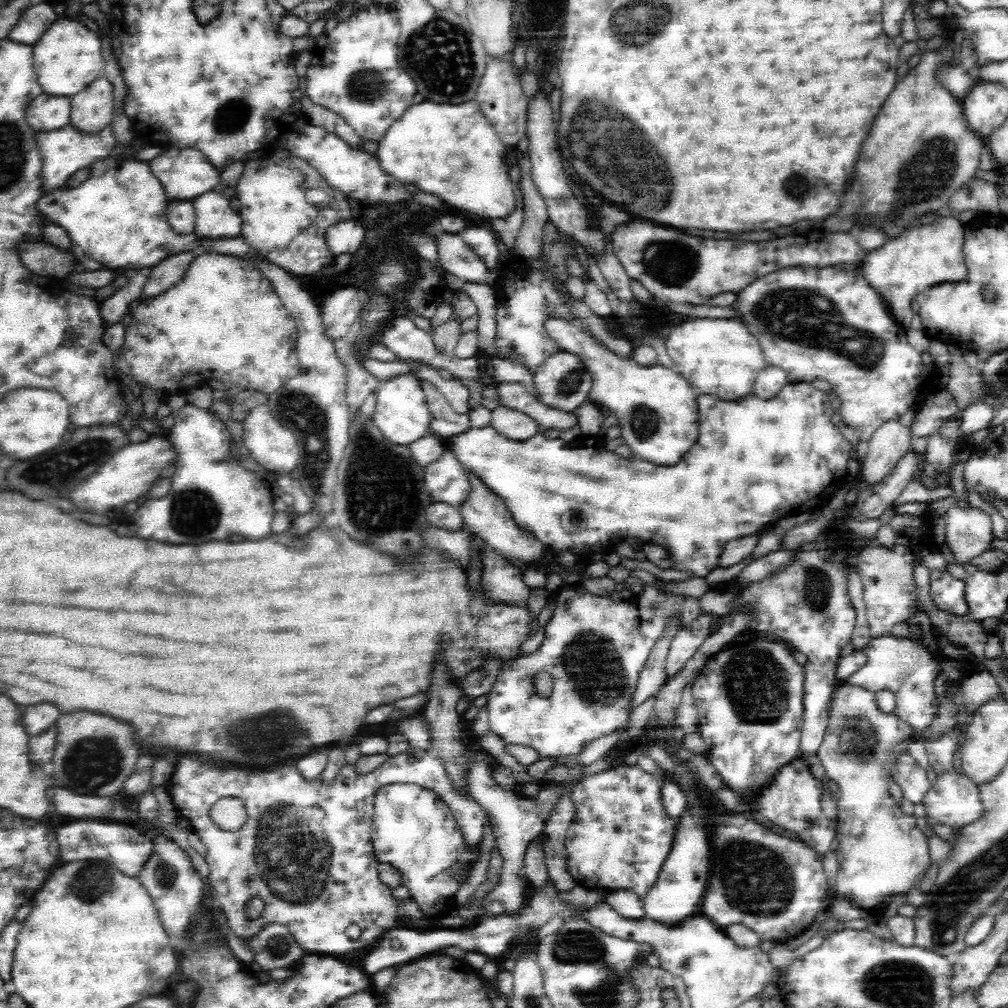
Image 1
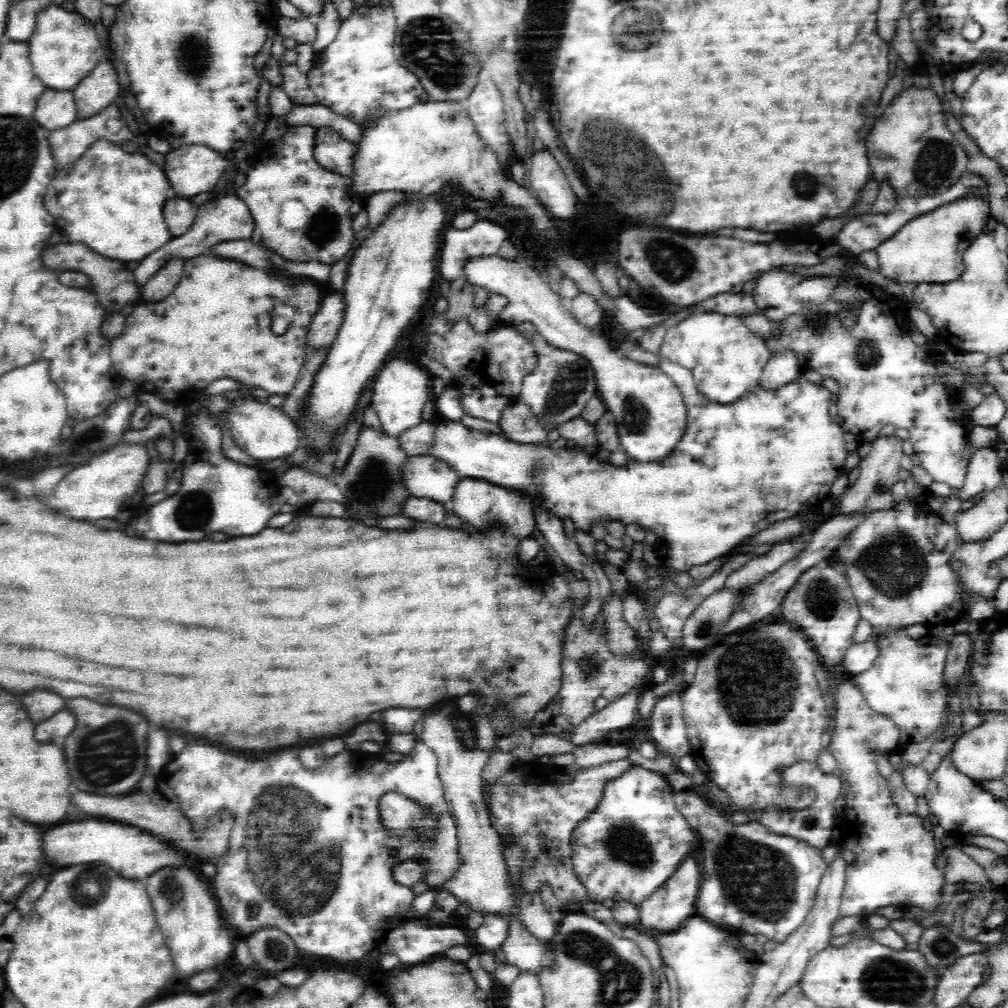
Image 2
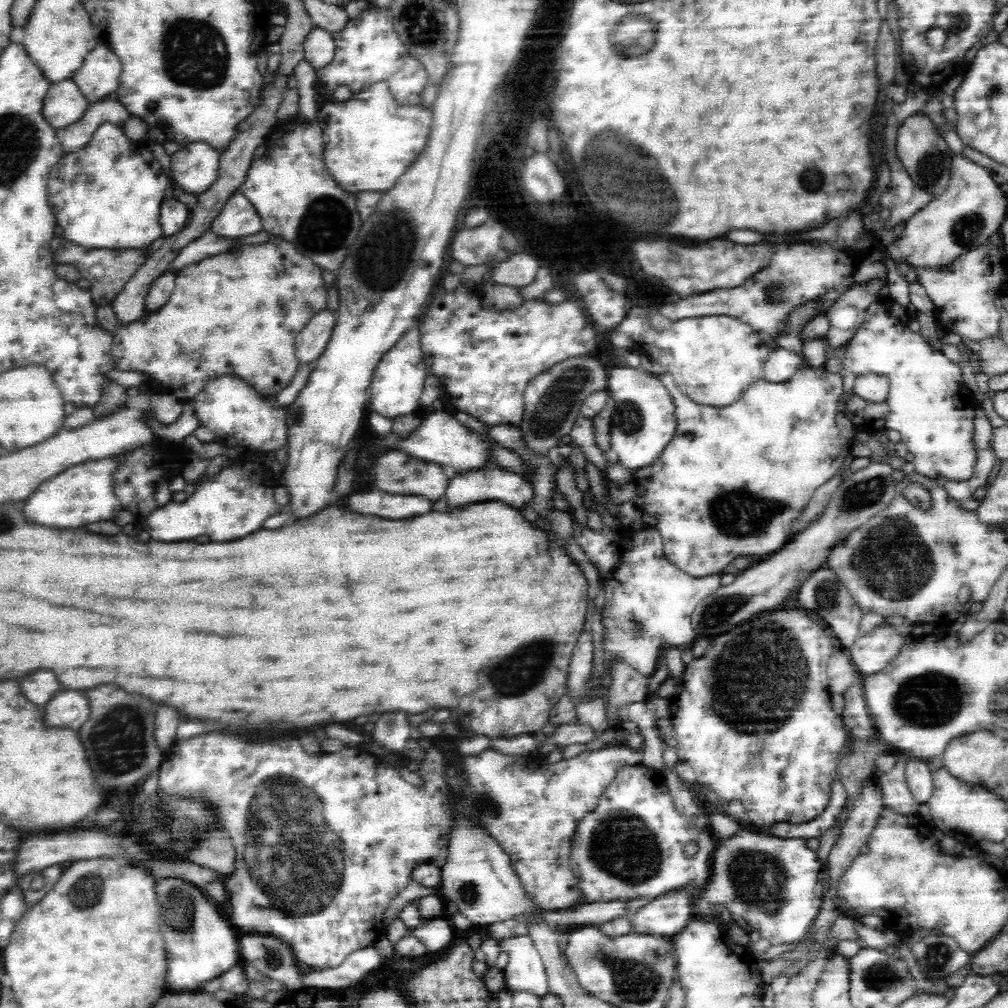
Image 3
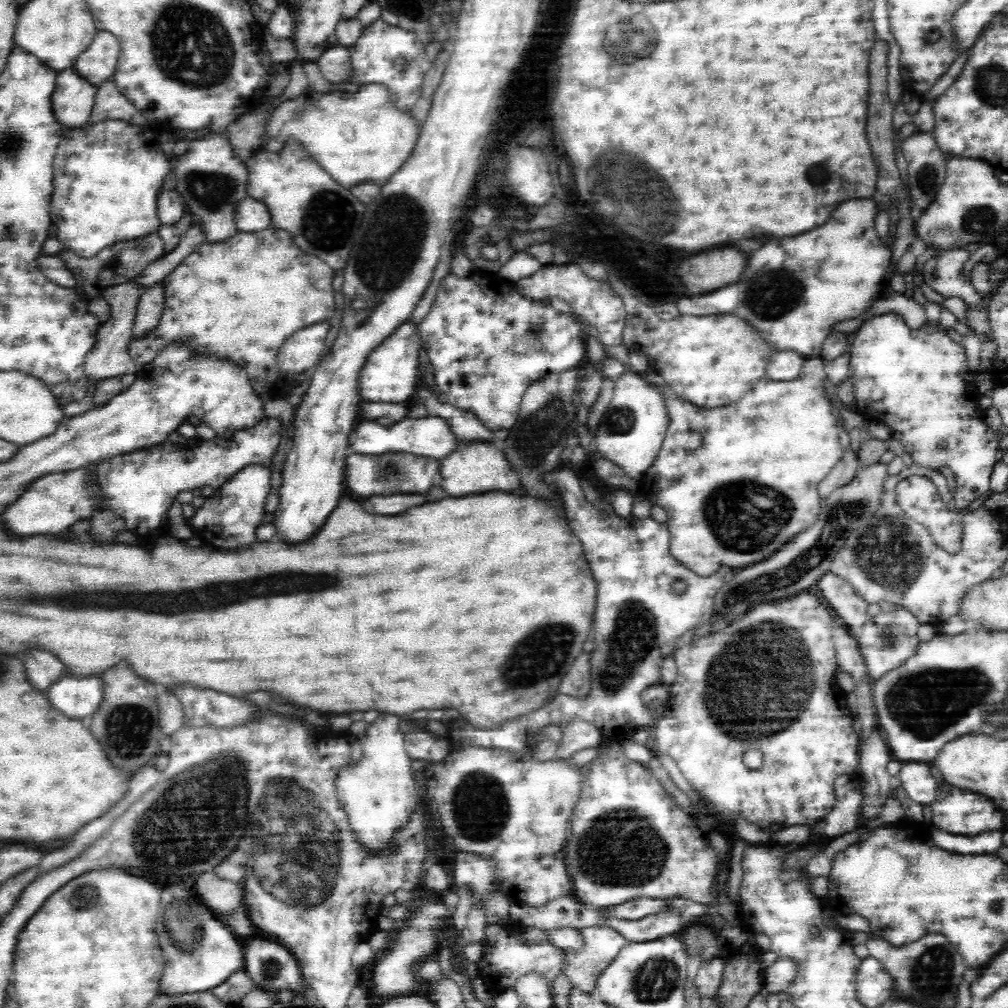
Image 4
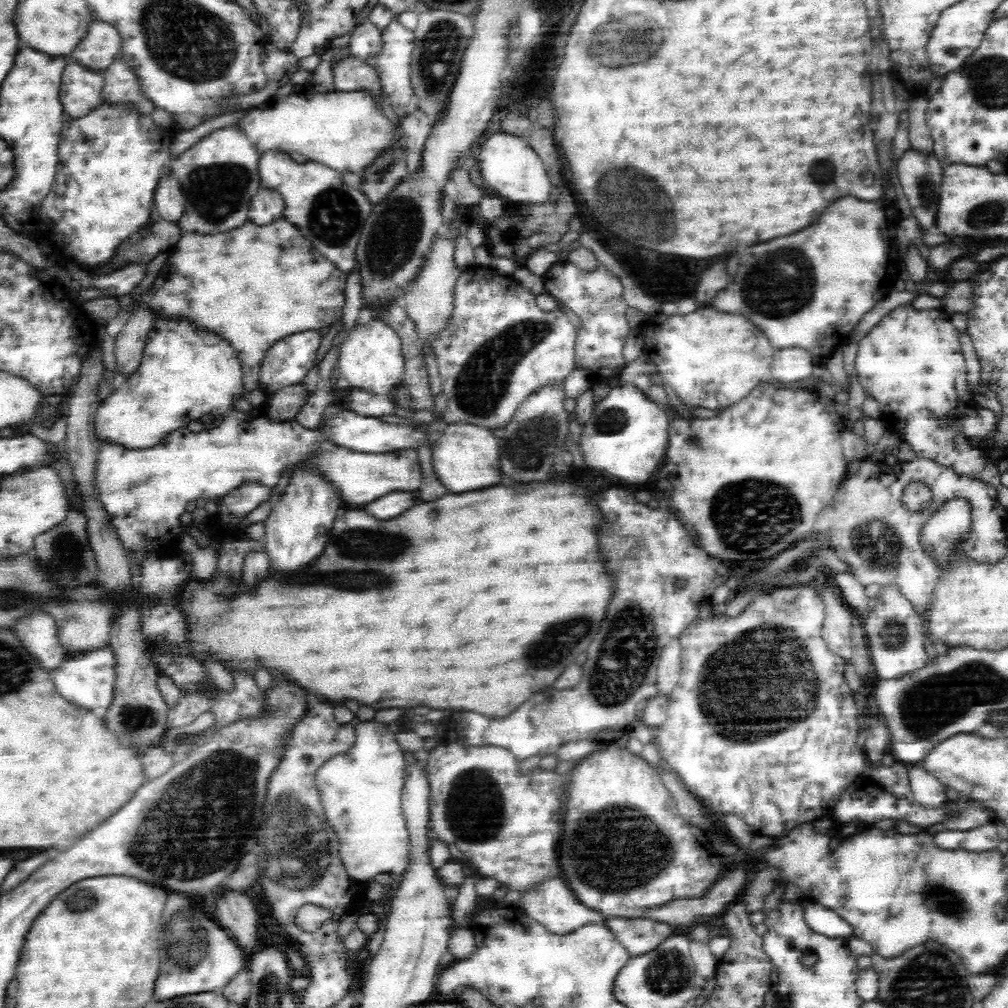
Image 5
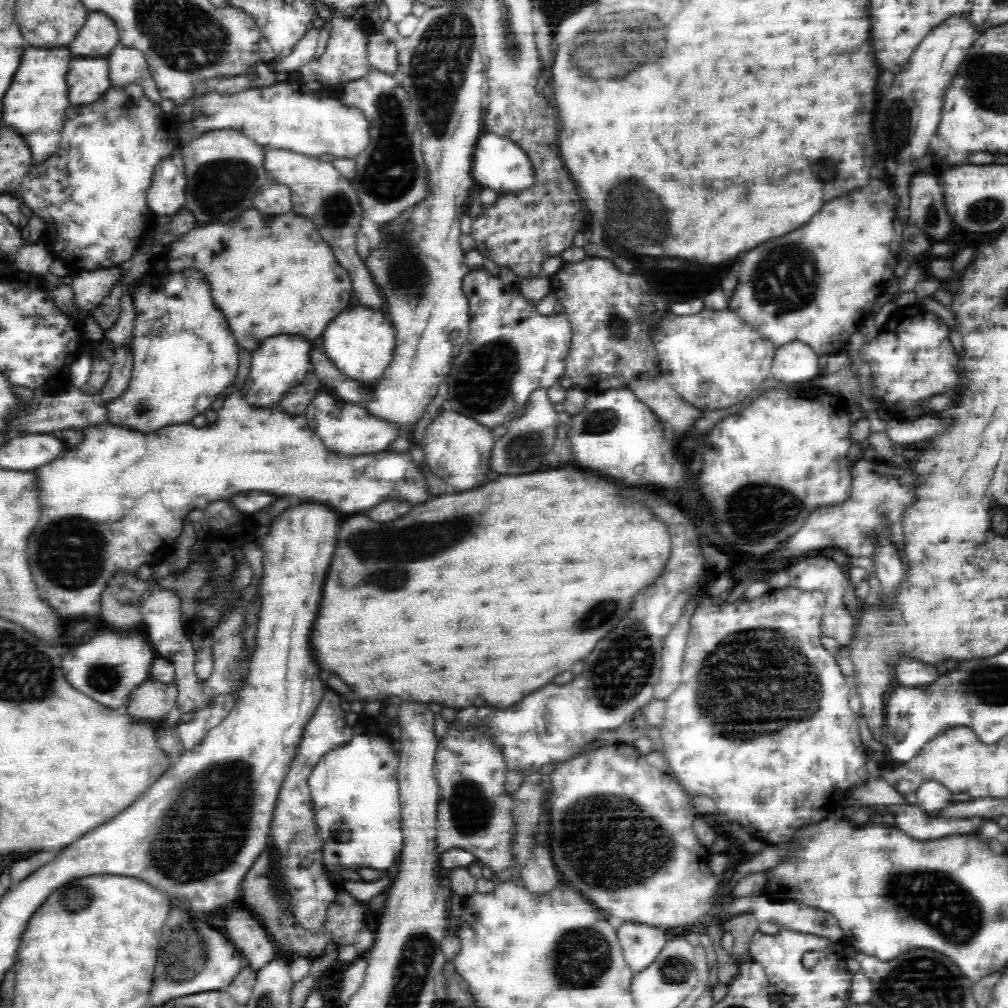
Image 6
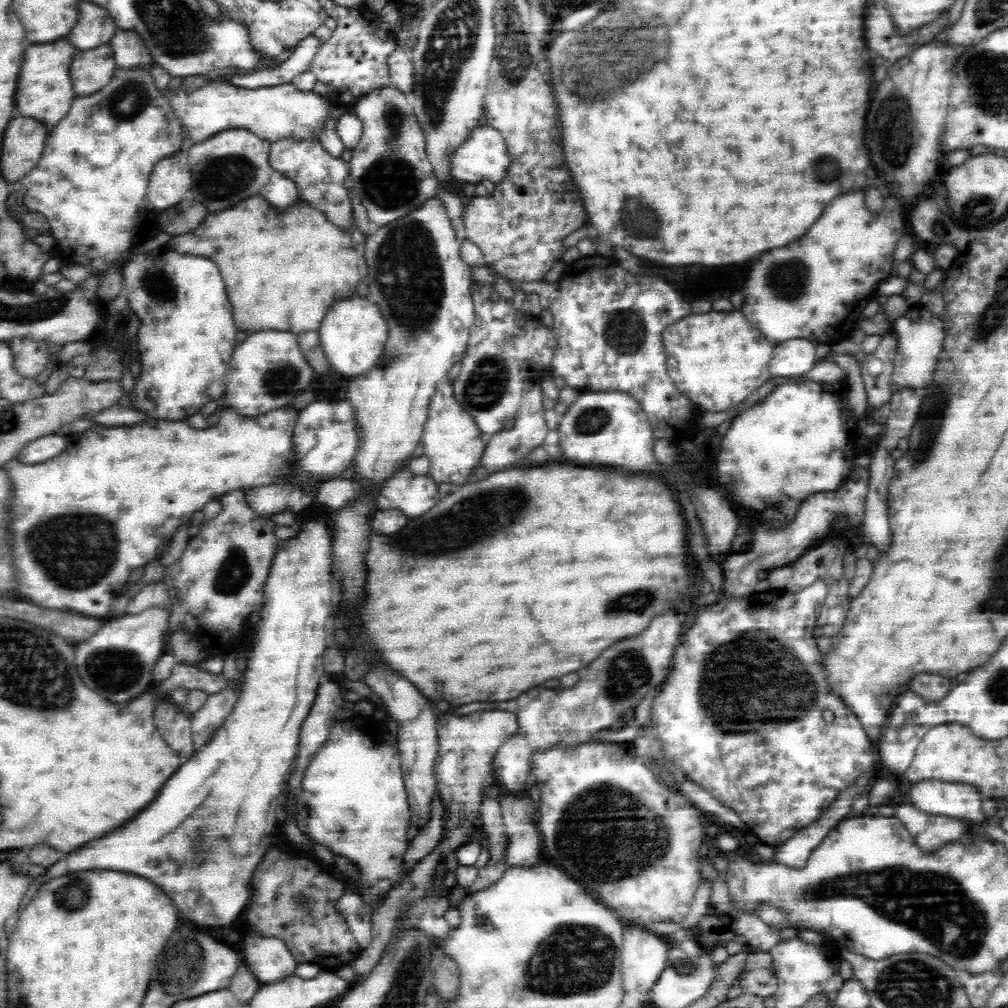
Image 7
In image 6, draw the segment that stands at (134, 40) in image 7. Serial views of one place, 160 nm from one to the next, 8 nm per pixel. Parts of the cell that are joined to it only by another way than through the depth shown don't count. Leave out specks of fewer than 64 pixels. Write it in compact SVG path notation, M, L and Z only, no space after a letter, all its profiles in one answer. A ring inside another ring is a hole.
M118 43L107 56L109 60L110 87L119 89L125 85L141 85L142 92L154 103L161 102L161 93L154 83L152 73L146 66L142 52Z

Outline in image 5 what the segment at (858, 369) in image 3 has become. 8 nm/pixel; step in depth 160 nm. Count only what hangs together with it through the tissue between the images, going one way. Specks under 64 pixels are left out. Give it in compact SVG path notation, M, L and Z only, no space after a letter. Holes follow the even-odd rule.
M910 304L898 305L857 342L854 361L857 380L866 398L873 398L879 404L881 410L879 420L884 421L888 431L897 434L902 443L910 444L916 458L934 461L952 469L958 475L982 481L995 489L1000 485L1002 469L993 468L998 460L978 444L978 439L963 436L957 428L959 420L962 420L965 414L970 414L976 408L976 404L962 400L970 398L967 368L959 332L946 313L941 309L918 311L910 307Z

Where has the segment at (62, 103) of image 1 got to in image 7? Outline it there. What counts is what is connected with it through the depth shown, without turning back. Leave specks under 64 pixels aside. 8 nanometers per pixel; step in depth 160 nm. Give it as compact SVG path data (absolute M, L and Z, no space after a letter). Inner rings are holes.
M110 45L74 53L70 80L76 97L90 96L104 88L114 78L114 57Z

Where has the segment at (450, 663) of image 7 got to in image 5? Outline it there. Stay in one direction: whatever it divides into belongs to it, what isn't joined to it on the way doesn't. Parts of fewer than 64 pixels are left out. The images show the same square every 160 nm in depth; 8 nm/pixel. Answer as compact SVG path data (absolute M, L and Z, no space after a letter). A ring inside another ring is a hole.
M560 478L548 480L544 484L532 482L516 486L514 483L510 488L494 486L478 492L446 494L436 502L416 504L398 518L384 522L370 513L366 514L364 510L350 510L345 506L338 512L333 527L330 528L330 544L327 542L322 554L296 574L281 576L268 568L266 576L260 582L256 582L254 586L247 586L243 577L237 582L231 582L230 578L214 570L206 584L200 584L195 576L188 580L186 586L182 584L178 605L184 614L184 623L188 626L185 654L192 654L189 658L198 658L199 662L215 660L224 664L225 670L226 664L234 664L234 670L246 668L246 672L250 674L254 674L256 664L262 664L272 676L278 676L278 672L282 672L282 676L290 676L290 680L302 684L306 692L318 694L328 702L356 700L358 704L372 706L376 710L378 706L380 710L430 706L438 710L458 708L468 712L482 712L484 716L510 716L510 712L515 712L530 696L542 692L540 686L552 687L554 680L564 672L564 668L574 664L576 654L584 652L590 640L594 640L600 622L604 620L606 606L612 598L612 578L604 570L604 564L596 548L596 528L602 522L602 518L590 501L592 494L594 492L590 488Z

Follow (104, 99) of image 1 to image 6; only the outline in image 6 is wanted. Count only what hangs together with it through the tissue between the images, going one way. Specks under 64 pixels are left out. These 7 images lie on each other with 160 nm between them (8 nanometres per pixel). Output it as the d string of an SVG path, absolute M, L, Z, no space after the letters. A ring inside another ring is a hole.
M102 11L89 12L80 32L69 44L77 57L107 57L119 43L117 26Z

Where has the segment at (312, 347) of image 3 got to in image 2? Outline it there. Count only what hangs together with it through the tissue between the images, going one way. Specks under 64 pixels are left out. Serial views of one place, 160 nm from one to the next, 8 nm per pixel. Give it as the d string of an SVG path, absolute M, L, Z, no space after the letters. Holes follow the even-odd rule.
M342 291L325 292L318 312L308 326L307 344L310 347L330 347L343 323L345 303Z

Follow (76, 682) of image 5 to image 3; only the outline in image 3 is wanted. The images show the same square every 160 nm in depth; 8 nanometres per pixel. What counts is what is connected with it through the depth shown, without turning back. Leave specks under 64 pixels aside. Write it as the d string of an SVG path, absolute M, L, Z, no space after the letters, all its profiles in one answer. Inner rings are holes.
M62 690L46 706L46 724L78 731L89 714L88 700L80 690Z

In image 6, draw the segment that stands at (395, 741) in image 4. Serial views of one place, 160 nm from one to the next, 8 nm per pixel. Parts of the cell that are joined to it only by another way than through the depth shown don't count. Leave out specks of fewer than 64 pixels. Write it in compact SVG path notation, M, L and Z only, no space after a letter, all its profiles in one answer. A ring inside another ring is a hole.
M354 734L342 748L338 747L327 752L316 764L308 779L312 790L312 806L314 806L317 835L324 838L323 861L330 872L372 868L385 872L392 866L398 854L402 852L402 831L400 822L399 782L397 781L398 766L401 761L398 752L392 748L388 736L376 734ZM338 826L346 826L348 840L338 842L336 832Z

